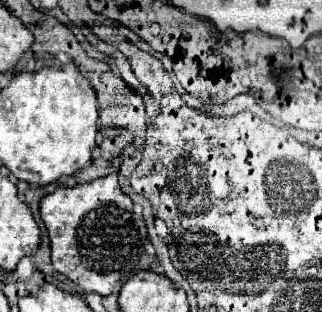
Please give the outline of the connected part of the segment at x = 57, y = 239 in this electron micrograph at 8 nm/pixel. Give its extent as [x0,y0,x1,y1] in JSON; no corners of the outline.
[41,172,149,296]

